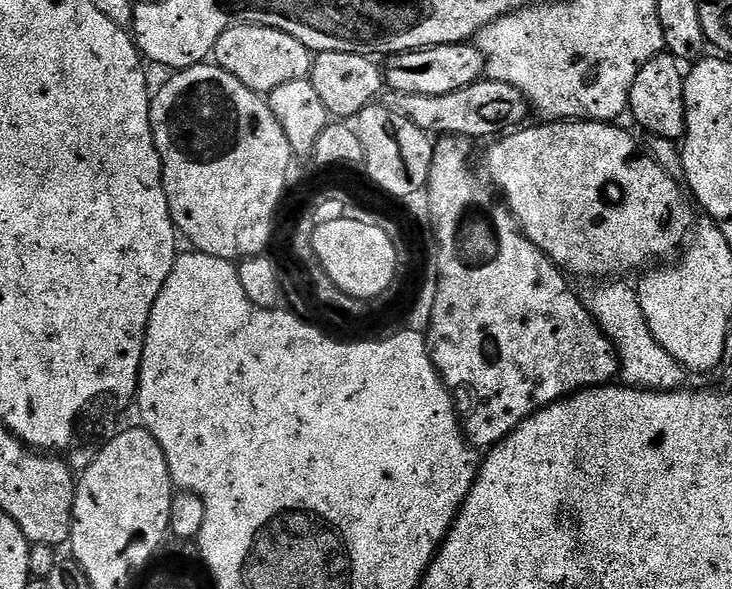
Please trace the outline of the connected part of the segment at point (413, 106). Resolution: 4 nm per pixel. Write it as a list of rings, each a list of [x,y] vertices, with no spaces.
[[[481,78],[462,90],[441,96],[392,92],[389,97],[386,100],[389,108],[402,113],[406,119],[414,122],[414,126],[418,126],[422,131],[436,138],[445,136],[467,136],[469,138],[492,136],[491,138],[496,138],[523,125],[527,121],[524,119],[530,116],[528,101],[517,88],[506,82],[487,78]]]

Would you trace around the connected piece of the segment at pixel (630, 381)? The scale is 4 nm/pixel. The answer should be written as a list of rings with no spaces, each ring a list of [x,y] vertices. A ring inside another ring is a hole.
[[[608,282],[605,288],[600,288],[592,296],[592,304],[590,300],[590,311],[596,324],[608,335],[612,345],[616,348],[616,354],[620,358],[620,367],[622,369],[623,383],[630,388],[647,388],[649,392],[675,392],[683,389],[684,376],[686,377],[686,369],[682,367],[678,361],[670,354],[666,354],[666,350],[662,350],[662,346],[654,338],[654,334],[650,334],[650,326],[646,322],[646,318],[642,314],[642,306],[640,299],[636,296],[636,288],[620,284],[624,282]]]

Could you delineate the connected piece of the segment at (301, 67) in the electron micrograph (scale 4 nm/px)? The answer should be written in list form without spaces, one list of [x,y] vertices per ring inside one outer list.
[[[233,24],[218,38],[214,53],[216,67],[234,74],[251,92],[261,94],[278,90],[286,82],[309,79],[313,59],[313,53],[298,38],[265,24]]]

